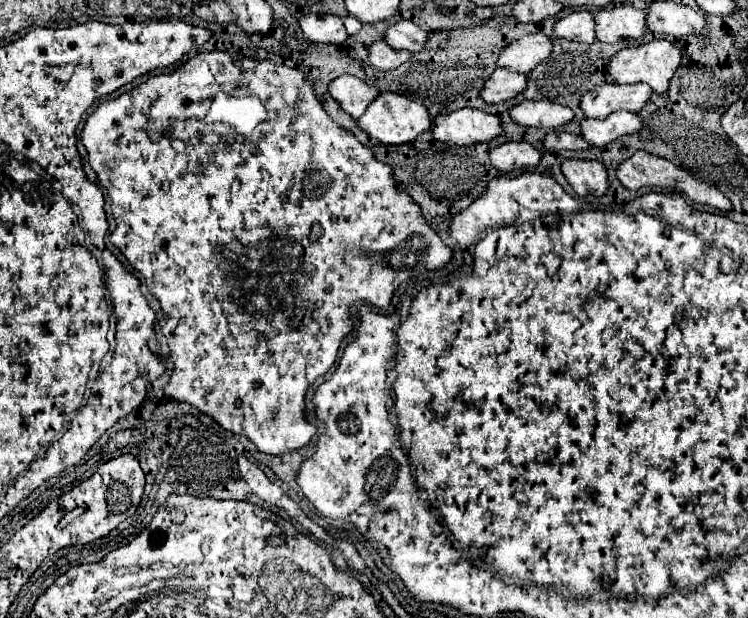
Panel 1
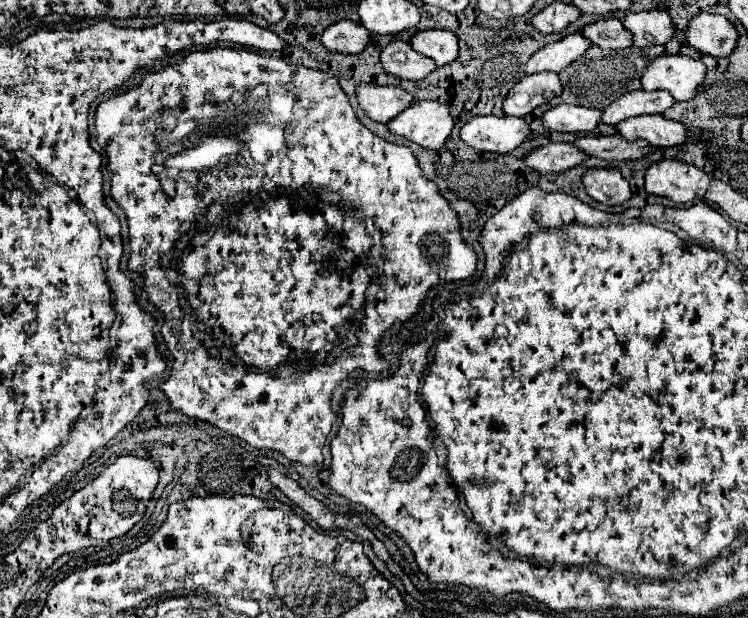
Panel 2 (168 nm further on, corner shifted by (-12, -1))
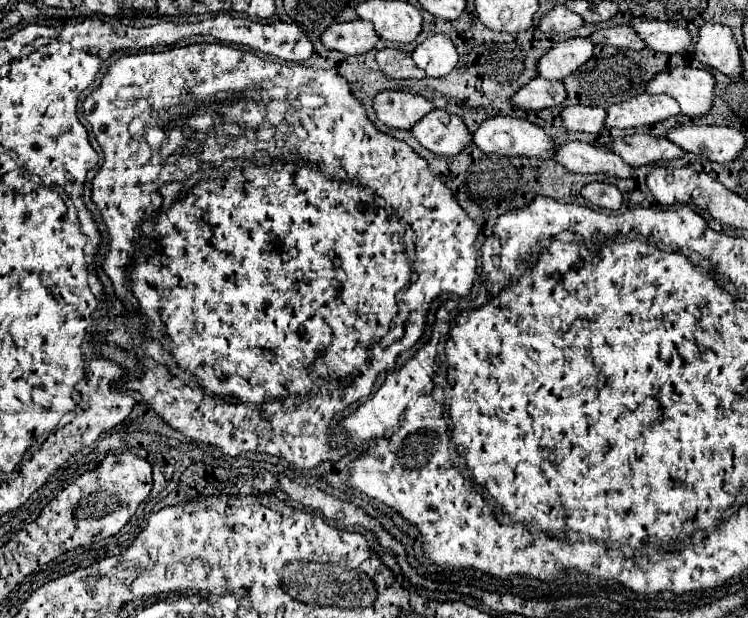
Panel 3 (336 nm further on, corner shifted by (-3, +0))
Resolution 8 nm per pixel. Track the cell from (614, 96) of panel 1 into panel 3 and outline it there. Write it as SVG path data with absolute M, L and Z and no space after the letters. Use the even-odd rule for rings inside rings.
M643 93L625 103L613 105L607 111L605 125L617 127L617 129L633 129L633 127L645 127L645 125L659 123L679 113L681 113L681 107L673 97Z

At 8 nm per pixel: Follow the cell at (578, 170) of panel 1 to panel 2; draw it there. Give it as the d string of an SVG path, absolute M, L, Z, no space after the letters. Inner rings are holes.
M588 168L582 176L582 182L588 196L606 206L622 204L632 196L630 184L618 168Z

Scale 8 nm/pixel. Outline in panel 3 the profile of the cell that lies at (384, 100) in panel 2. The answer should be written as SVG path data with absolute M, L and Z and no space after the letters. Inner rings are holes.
M383 91L375 97L377 117L387 127L413 129L415 121L431 113L431 109L435 109L435 105L427 97L411 95L405 91Z

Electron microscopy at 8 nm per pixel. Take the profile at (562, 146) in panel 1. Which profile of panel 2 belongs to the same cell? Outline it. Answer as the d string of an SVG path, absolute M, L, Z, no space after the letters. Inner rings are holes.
M608 136L608 138L576 138L576 148L588 156L604 158L604 160L636 160L646 156L654 150L648 142L628 142L622 136Z

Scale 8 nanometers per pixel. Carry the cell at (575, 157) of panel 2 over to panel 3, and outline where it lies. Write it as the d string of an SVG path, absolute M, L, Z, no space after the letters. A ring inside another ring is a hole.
M573 141L559 147L555 161L571 173L601 173L617 175L621 179L633 179L633 167L607 147L593 147L589 143Z

